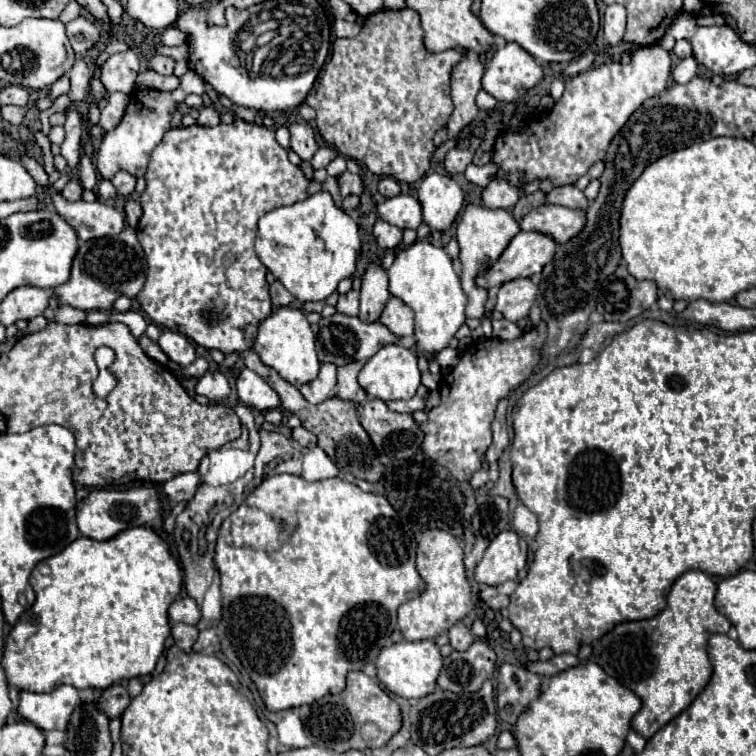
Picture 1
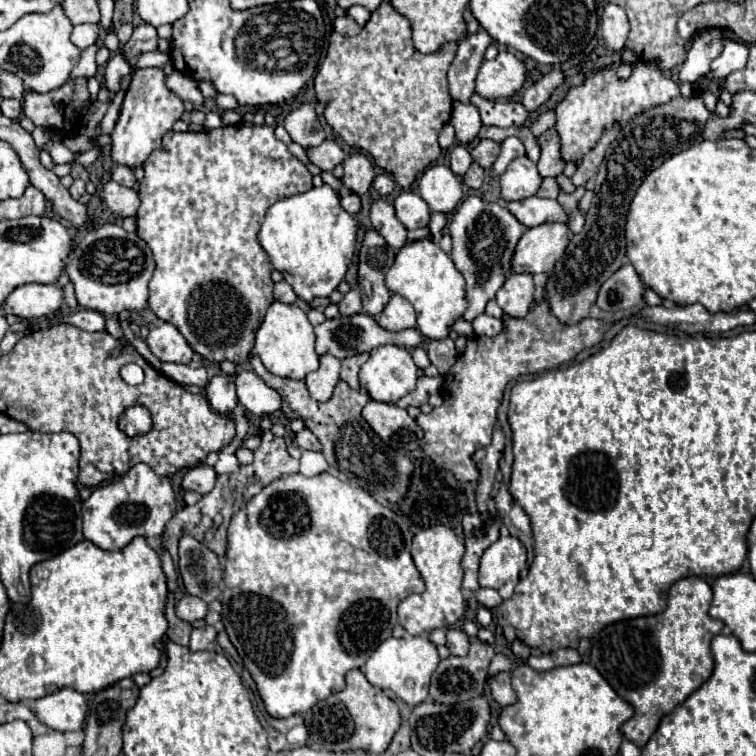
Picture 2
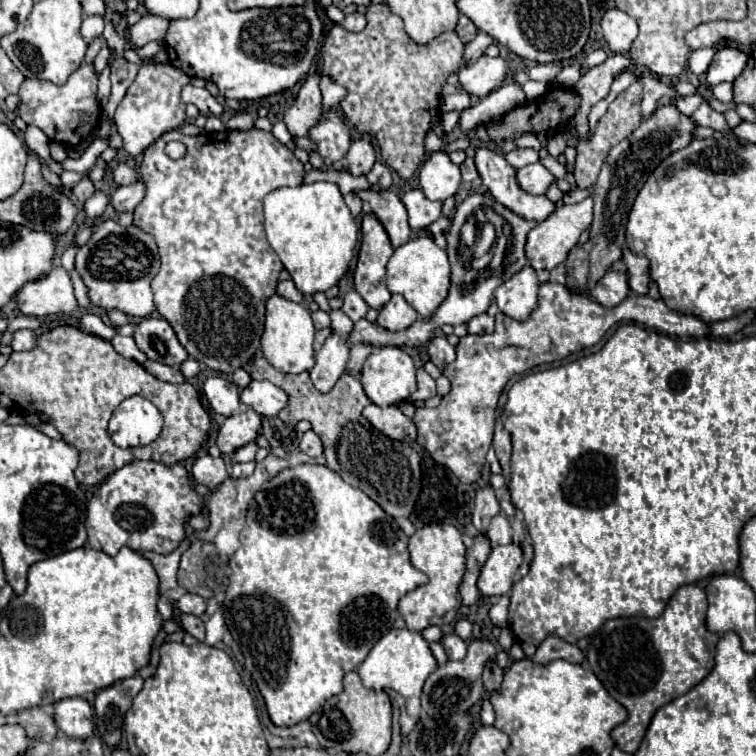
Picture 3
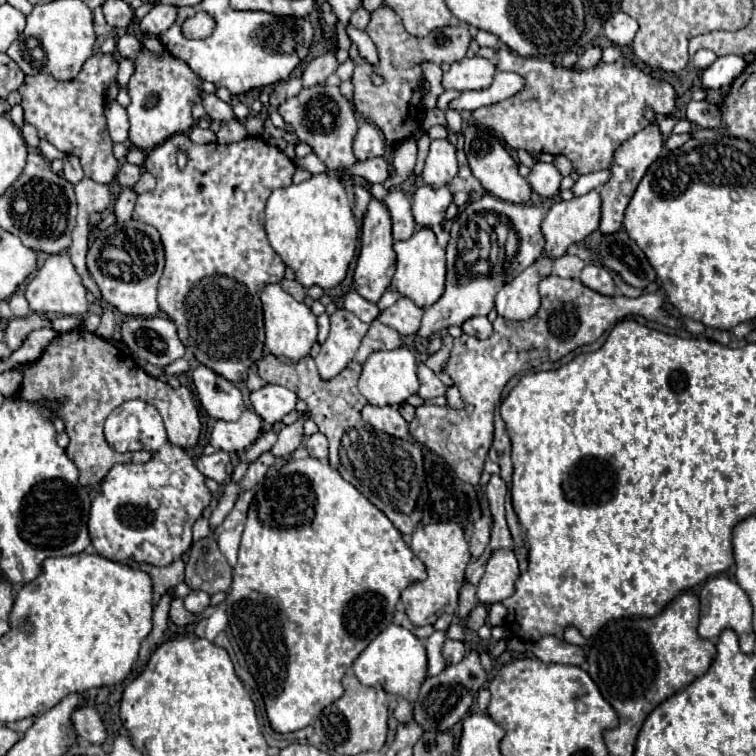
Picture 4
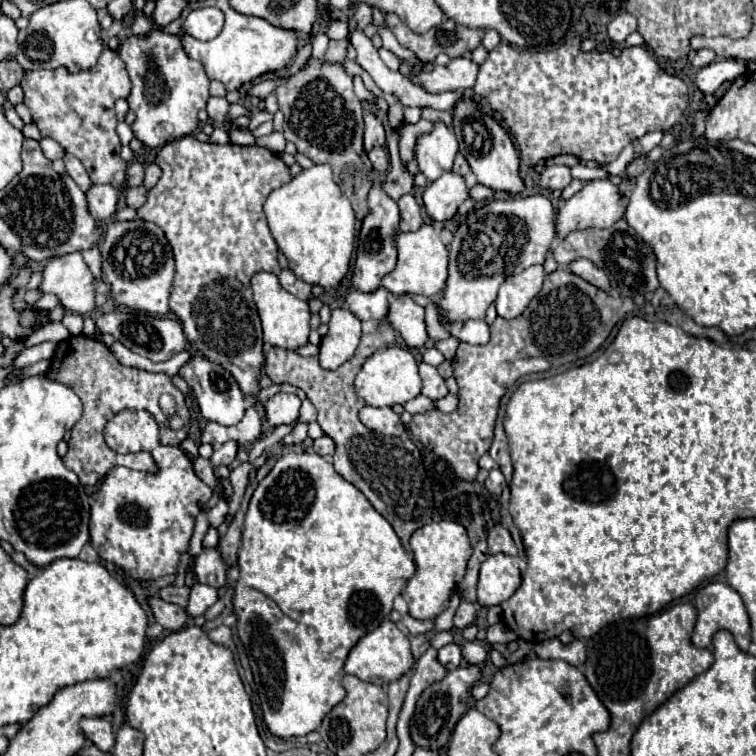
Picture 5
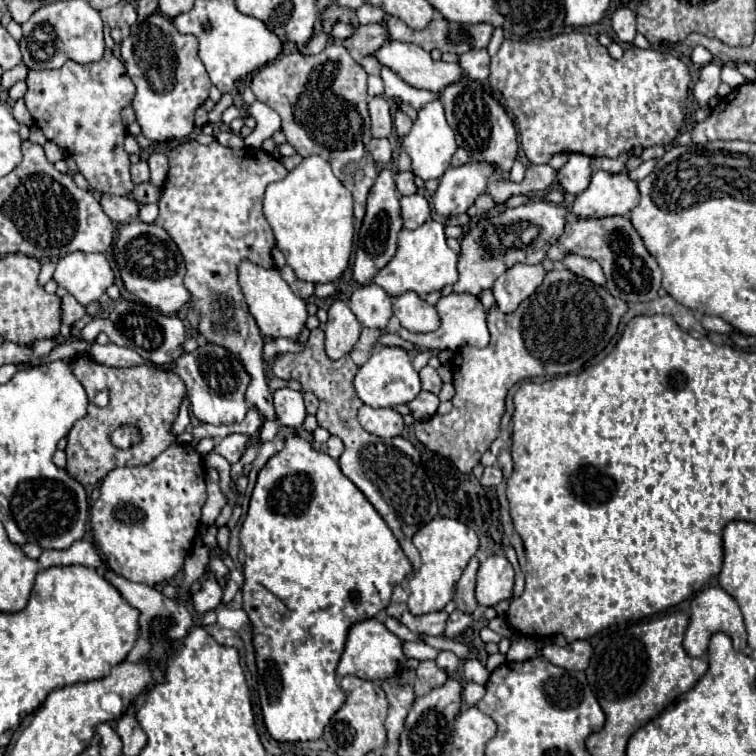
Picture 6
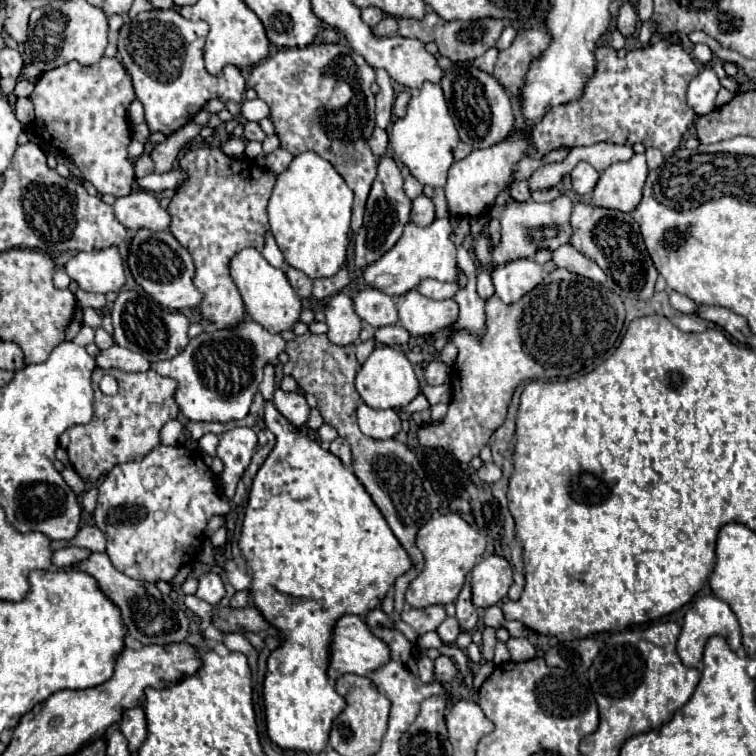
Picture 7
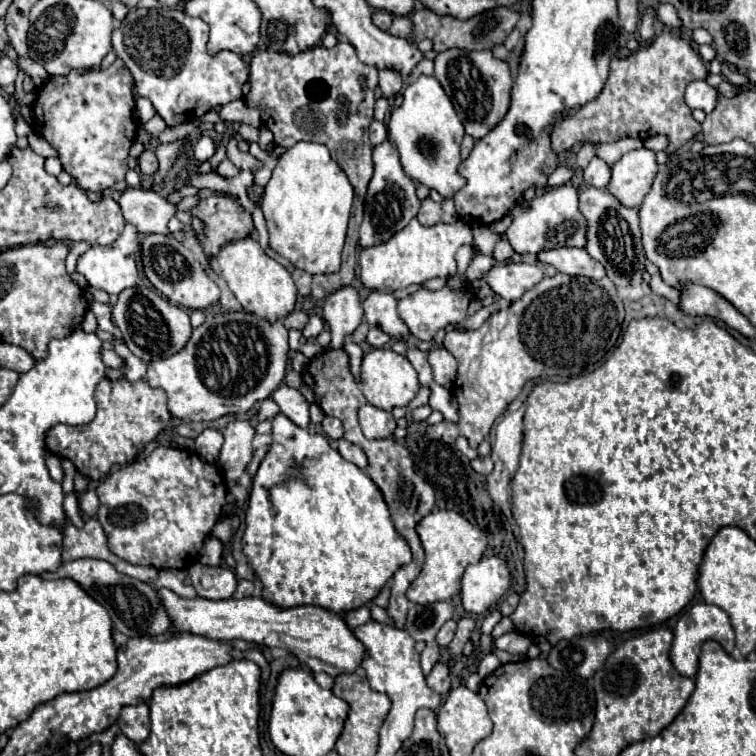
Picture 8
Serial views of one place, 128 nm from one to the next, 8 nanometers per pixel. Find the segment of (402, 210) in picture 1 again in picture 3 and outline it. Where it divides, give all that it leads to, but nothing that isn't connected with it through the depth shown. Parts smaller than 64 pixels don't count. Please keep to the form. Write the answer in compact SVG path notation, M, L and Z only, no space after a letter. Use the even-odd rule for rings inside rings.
M408 190L402 196L402 202L406 206L408 212L408 224L412 230L420 230L426 228L428 224L432 224L434 220L440 218L440 202L430 202L422 190Z

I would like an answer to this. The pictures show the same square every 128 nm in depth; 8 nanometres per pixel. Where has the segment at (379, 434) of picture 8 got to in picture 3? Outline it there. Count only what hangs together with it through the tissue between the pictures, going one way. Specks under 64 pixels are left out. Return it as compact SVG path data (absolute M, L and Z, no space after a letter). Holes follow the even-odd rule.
M368 404L362 414L376 430L380 430L382 434L386 434L392 440L404 442L406 446L410 446L416 440L414 422L410 418L406 418L398 406L380 408L376 404Z

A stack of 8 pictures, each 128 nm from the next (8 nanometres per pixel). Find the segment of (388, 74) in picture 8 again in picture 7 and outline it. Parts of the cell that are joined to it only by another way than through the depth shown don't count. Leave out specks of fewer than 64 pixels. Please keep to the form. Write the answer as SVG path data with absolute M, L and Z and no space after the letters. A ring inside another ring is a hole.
M376 70L376 82L380 92L376 94L376 126L386 130L392 124L392 106L394 106L394 88L386 70Z

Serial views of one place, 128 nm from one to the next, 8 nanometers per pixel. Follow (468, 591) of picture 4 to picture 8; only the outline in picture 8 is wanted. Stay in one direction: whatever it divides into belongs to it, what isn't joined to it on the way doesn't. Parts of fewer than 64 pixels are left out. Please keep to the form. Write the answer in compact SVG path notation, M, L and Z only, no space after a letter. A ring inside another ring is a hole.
M448 620L448 622L438 630L438 634L436 634L438 646L446 650L446 648L450 646L452 638L454 638L454 632L456 632L456 620Z

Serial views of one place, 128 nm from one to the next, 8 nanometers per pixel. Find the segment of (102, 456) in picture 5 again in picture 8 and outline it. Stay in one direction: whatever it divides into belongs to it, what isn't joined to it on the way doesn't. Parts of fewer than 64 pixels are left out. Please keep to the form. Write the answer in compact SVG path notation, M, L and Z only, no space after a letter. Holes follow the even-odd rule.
M124 376L118 380L102 378L96 386L94 398L98 406L96 418L84 426L56 424L46 436L46 446L52 454L72 460L82 476L102 480L116 466L134 462L144 446L168 426L172 414L168 410L168 396L164 390L148 386L144 378L138 382L130 382Z

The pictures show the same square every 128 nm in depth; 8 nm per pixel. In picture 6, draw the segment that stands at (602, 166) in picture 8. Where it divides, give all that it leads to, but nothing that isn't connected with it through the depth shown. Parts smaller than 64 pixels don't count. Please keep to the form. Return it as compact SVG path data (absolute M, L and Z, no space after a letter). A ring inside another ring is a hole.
M570 154L568 162L558 170L558 184L570 192L570 194L580 194L582 190L588 188L592 176L590 168L590 158L584 154Z

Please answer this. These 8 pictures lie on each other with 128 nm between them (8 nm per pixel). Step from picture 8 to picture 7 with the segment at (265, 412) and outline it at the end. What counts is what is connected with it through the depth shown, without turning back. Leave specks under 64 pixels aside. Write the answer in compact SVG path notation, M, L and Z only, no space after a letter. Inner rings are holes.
M272 365L264 366L264 379L260 384L260 392L264 400L272 400L275 391L275 369Z

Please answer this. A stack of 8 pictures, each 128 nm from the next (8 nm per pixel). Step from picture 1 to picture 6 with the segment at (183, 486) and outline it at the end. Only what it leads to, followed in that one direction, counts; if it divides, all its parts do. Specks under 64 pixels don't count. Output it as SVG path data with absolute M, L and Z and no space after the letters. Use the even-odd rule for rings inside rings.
M230 434L230 436L222 438L222 442L214 448L214 452L220 454L220 456L224 456L230 464L234 464L244 454L246 440L248 440L248 436L244 436L244 434Z

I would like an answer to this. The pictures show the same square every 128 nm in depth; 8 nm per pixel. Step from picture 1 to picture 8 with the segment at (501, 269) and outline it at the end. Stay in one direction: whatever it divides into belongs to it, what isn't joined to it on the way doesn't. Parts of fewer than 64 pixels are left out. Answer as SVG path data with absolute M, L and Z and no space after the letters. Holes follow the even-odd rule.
M640 148L624 154L612 166L612 178L608 184L608 192L628 208L636 208L642 204L648 194L652 180L658 172L658 164L652 150Z

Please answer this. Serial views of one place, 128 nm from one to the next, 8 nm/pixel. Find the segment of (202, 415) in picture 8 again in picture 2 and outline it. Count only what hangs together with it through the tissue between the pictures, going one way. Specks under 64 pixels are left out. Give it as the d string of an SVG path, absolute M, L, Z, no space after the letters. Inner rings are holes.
M218 374L218 376L214 376L208 382L208 386L206 386L206 398L208 398L210 406L216 412L220 412L220 414L232 414L232 410L236 408L236 402L238 402L234 384L224 374Z

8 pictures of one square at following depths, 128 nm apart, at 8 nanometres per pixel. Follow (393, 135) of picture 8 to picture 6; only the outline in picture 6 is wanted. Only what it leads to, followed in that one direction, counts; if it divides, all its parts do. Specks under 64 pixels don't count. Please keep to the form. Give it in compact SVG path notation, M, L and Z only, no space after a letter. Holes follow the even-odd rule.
M438 100L426 104L418 112L418 120L414 122L410 134L404 138L402 146L412 158L414 174L418 174L422 180L440 178L450 168L450 160L452 160L458 146L456 146L456 140L454 140L454 130L448 126L448 122L444 118L444 108Z

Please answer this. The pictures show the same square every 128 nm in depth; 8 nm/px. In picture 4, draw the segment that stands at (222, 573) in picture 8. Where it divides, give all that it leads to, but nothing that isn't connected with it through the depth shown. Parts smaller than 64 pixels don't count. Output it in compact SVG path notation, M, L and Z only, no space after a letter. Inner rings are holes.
M190 592L184 598L184 608L192 614L200 614L204 608L208 608L210 604L210 596L206 592Z

